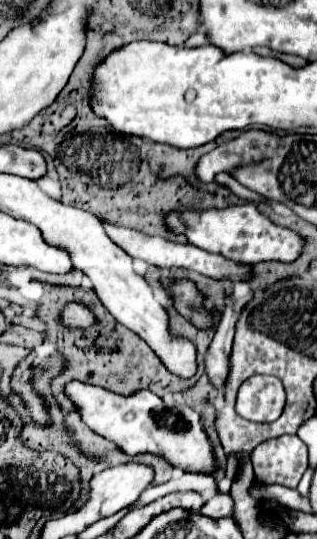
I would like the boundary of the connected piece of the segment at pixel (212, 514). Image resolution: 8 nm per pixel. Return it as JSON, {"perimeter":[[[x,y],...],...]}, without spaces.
{"perimeter":[[[217,494],[211,500],[207,500],[197,512],[201,512],[203,516],[209,516],[213,520],[231,516],[231,512],[233,512],[233,498],[229,494]]]}

